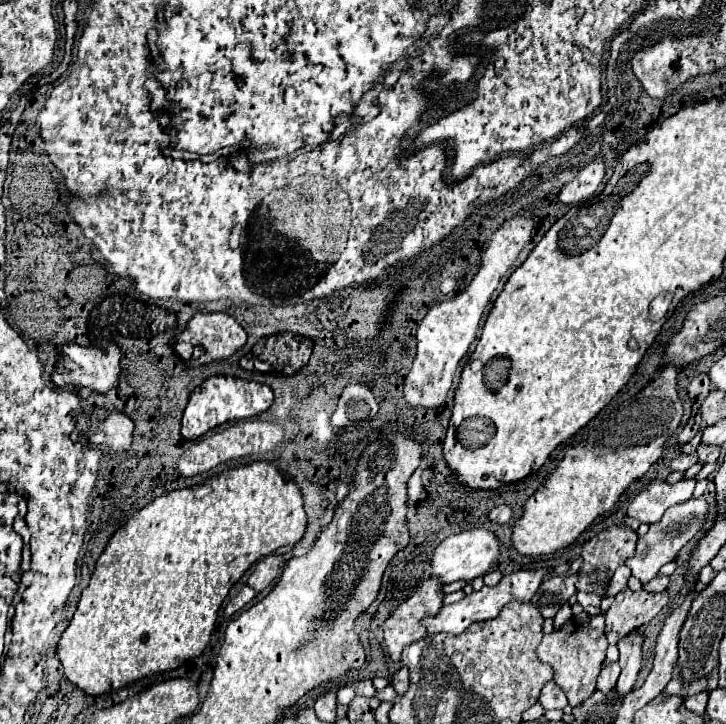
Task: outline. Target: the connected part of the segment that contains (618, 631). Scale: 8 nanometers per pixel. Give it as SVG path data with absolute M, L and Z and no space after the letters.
M625 588L619 592L611 604L611 608L605 612L605 636L609 644L617 644L625 632L645 626L653 616L661 612L661 608L667 604L667 592L631 592Z

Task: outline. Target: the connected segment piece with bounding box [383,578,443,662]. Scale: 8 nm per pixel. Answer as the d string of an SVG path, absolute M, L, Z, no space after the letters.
M433 578L425 580L409 600L397 606L397 610L383 624L385 644L391 654L391 660L397 662L405 646L427 636L421 620L429 614L437 614L441 606L443 606L441 584L437 584L437 580Z

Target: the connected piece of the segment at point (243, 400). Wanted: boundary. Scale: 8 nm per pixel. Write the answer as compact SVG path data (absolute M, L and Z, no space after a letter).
M211 376L191 392L187 408L183 412L181 434L187 440L195 440L219 424L257 416L263 410L267 410L271 404L273 404L273 390L267 384L249 382L233 376Z

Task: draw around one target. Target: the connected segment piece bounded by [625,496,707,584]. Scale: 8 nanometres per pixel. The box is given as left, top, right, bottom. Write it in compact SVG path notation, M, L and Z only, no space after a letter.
M689 498L687 502L681 502L681 504L675 504L671 508L665 510L663 518L659 522L653 522L649 524L649 530L645 536L639 536L637 540L637 550L635 550L635 556L631 556L625 564L631 568L633 576L639 578L643 584L649 582L651 578L657 576L659 568L667 562L673 562L679 554L679 550L691 542L695 538L695 534L703 528L707 520L707 502L705 498Z

